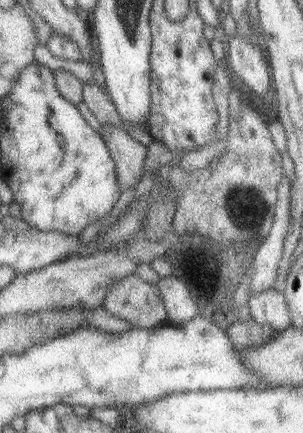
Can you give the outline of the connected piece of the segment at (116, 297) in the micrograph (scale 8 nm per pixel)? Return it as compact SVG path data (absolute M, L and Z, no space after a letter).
M134 274L116 281L100 306L106 313L129 322L129 327L158 327L166 314L155 284L144 283Z

